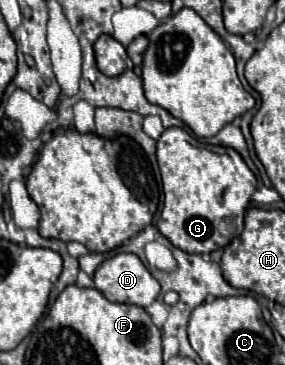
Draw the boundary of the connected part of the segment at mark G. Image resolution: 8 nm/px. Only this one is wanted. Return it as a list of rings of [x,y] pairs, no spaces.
[[[180,127],[166,129],[158,139],[158,167],[164,189],[164,209],[158,219],[158,231],[186,253],[208,255],[226,247],[232,237],[220,233],[220,221],[232,217],[236,235],[242,231],[244,215],[256,189],[256,177],[238,151],[222,145],[200,143]]]

